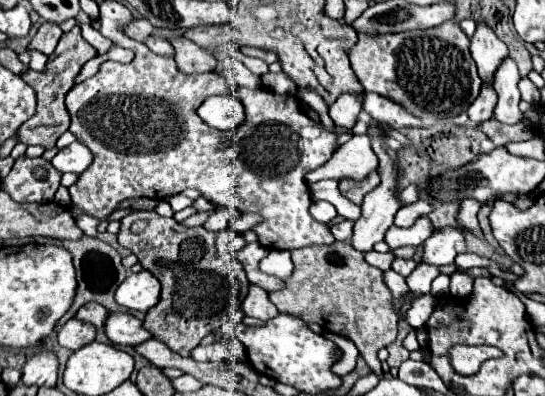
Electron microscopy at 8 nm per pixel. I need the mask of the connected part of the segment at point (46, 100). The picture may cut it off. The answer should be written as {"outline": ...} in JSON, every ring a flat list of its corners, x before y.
{"outline":[[74,26,70,32,66,32,60,38,54,54,48,58,48,70,46,72,28,70,26,74,22,74,22,80,26,80,36,92,38,108,36,108,36,114,18,128,20,142,24,142,24,144,40,144,44,148,56,146,56,140,70,126,70,116,68,116,68,110,64,106,64,98,66,98,68,90,74,86,74,78,78,76,80,68,94,56,96,56,96,50,80,36,80,26]]}

